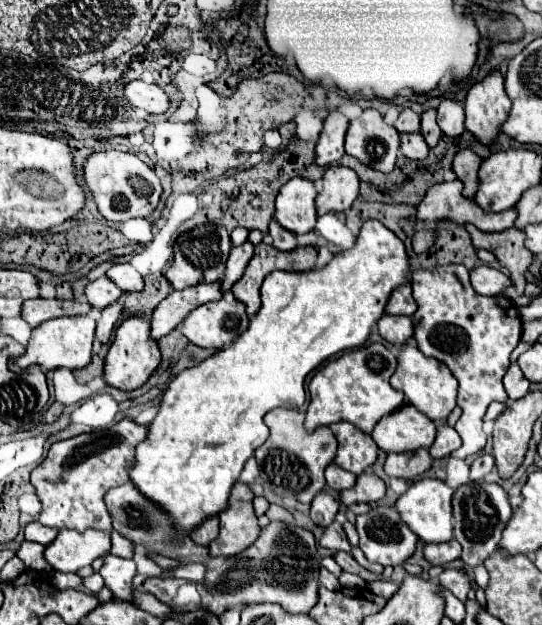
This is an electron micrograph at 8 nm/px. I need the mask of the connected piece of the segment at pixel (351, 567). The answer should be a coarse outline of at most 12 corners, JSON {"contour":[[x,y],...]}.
{"contour":[[337,551],[333,559],[343,571],[363,577],[365,581],[379,579],[361,567],[351,553]]}

